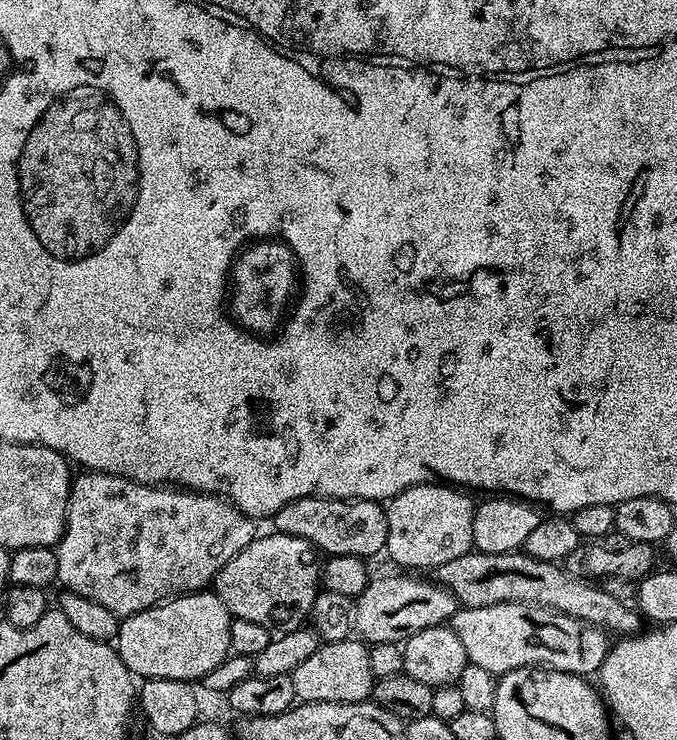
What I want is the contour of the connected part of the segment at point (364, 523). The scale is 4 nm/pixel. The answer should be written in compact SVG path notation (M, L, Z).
M307 496L294 502L286 502L282 510L271 517L271 527L287 536L297 536L310 542L328 556L362 556L371 558L386 549L388 513L378 500L366 498L334 498L333 496Z

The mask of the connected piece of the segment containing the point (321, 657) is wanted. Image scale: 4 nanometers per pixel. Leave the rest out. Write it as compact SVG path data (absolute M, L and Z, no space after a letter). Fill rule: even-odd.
M359 638L339 640L333 644L321 643L320 648L314 650L314 654L310 654L310 658L306 658L306 662L302 662L302 666L298 666L290 673L294 682L296 700L300 702L342 702L349 704L350 702L362 702L369 699L372 694L374 677L370 670L368 650L369 645Z

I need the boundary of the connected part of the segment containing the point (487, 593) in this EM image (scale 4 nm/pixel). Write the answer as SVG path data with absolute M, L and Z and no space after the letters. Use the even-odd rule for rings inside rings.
M473 550L443 563L436 570L436 578L466 608L495 604L537 604L540 608L549 608L593 624L609 634L620 632L616 634L626 637L641 631L642 617L639 611L633 610L625 601L614 598L614 594L606 594L602 586L573 576L567 567L559 563L542 562L523 550L506 554L486 554Z

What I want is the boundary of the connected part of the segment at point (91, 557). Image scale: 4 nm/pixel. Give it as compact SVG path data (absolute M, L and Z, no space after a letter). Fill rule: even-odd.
M81 471L73 479L70 498L68 499L68 513L64 523L64 535L60 538L60 543L55 545L56 557L58 558L58 574L56 575L61 589L78 594L82 598L90 598L90 602L99 602L101 606L106 606L106 610L114 610L114 614L121 618L133 616L147 608L153 608L155 604L161 603L171 597L199 592L207 589L215 581L218 570L234 558L258 535L257 521L248 516L242 510L238 510L231 500L219 494L205 494L191 490L181 490L176 486L157 486L155 484L139 484L133 480L128 480L125 476L115 476L105 472Z

